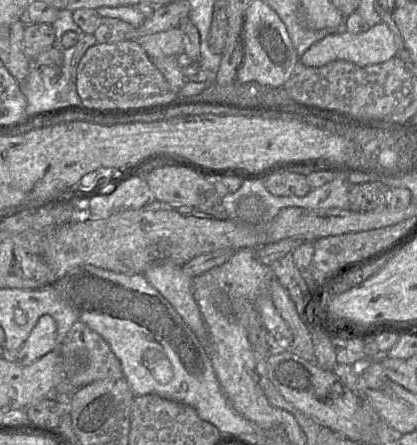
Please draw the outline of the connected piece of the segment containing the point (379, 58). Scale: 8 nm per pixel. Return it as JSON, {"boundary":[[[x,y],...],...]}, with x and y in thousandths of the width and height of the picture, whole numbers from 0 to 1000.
{"boundary":[[[911,49],[875,72],[844,76],[832,70],[791,76],[746,101],[717,128],[717,137],[741,151],[770,151],[803,135],[830,135],[861,148],[897,146],[923,139],[952,124],[945,83],[933,61]]]}

